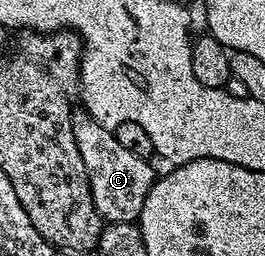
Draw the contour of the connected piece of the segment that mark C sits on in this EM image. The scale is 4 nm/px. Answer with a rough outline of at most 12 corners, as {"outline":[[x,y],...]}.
{"outline":[[80,110],[74,138],[100,219],[136,224],[158,172]]}

